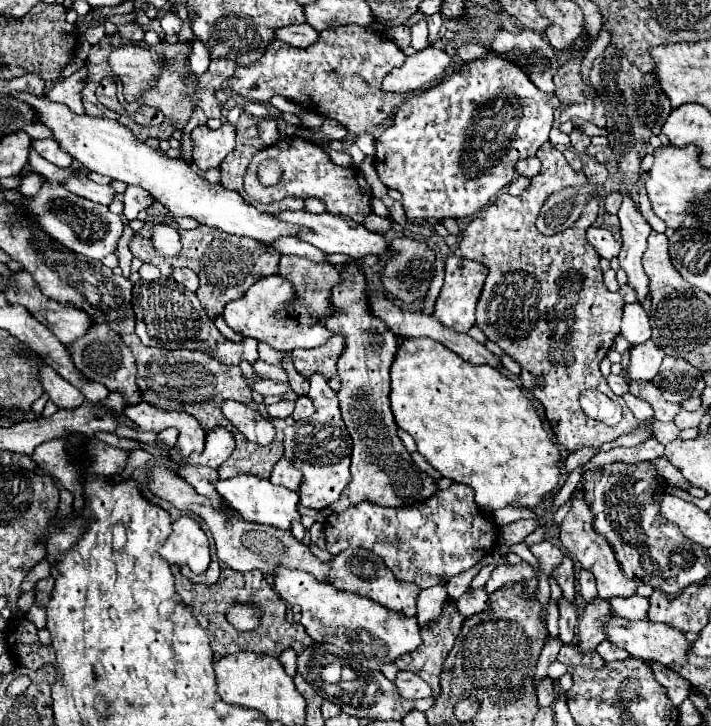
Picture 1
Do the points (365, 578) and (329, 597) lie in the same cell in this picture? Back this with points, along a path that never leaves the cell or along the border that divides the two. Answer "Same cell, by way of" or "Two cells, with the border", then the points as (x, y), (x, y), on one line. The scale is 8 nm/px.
Two cells, with the border (328, 583), (331, 583), (337, 590), (352, 592), (360, 597), (374, 600), (393, 612), (398, 612), (408, 617), (416, 615)

